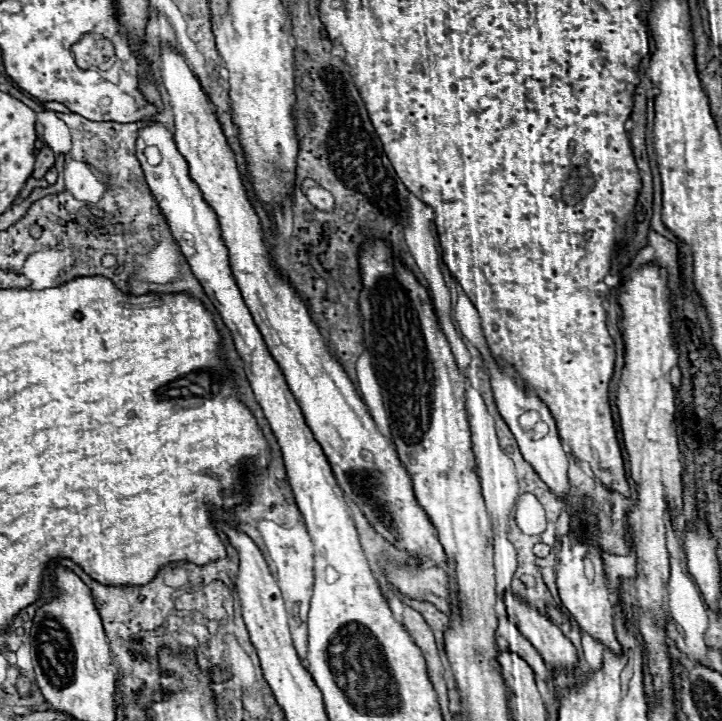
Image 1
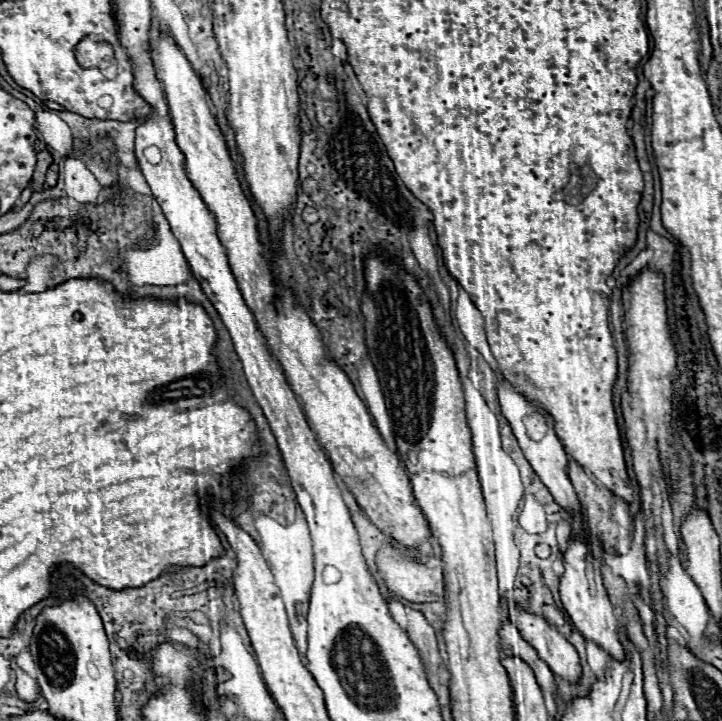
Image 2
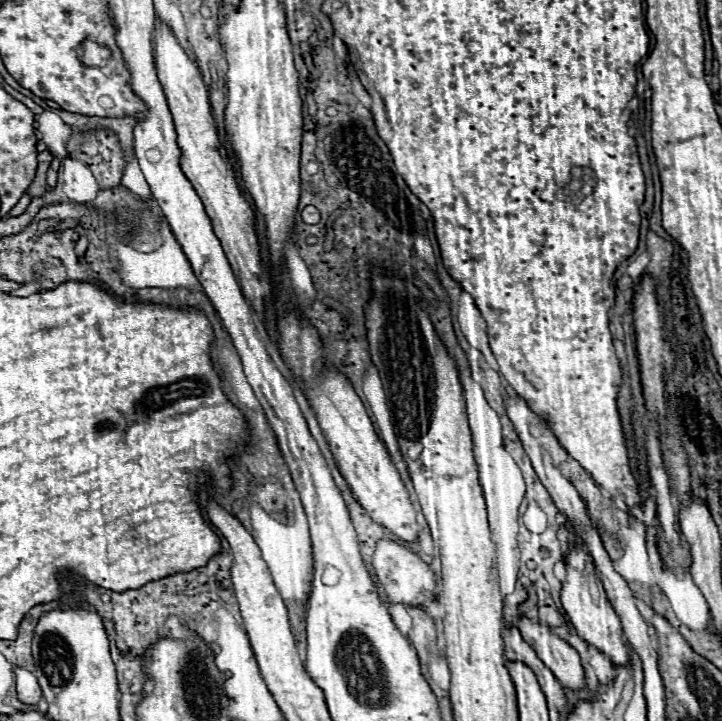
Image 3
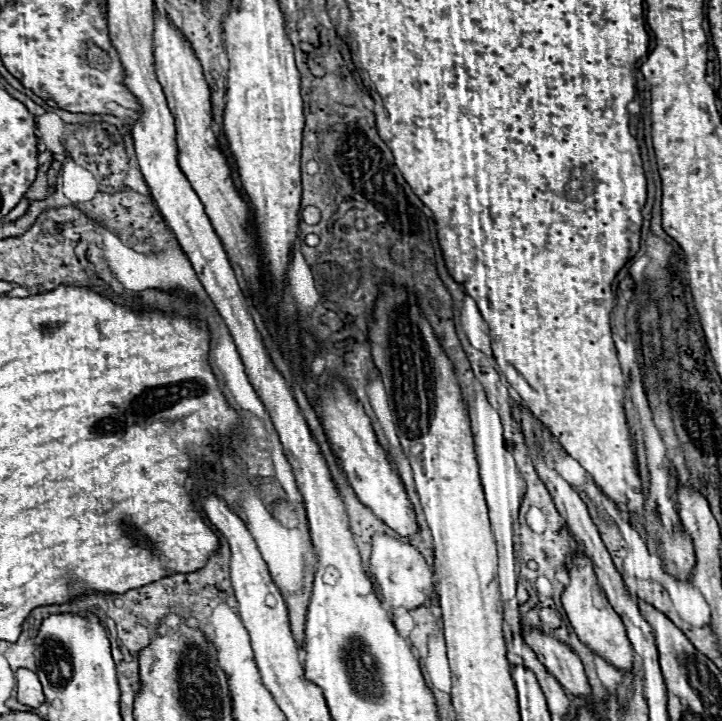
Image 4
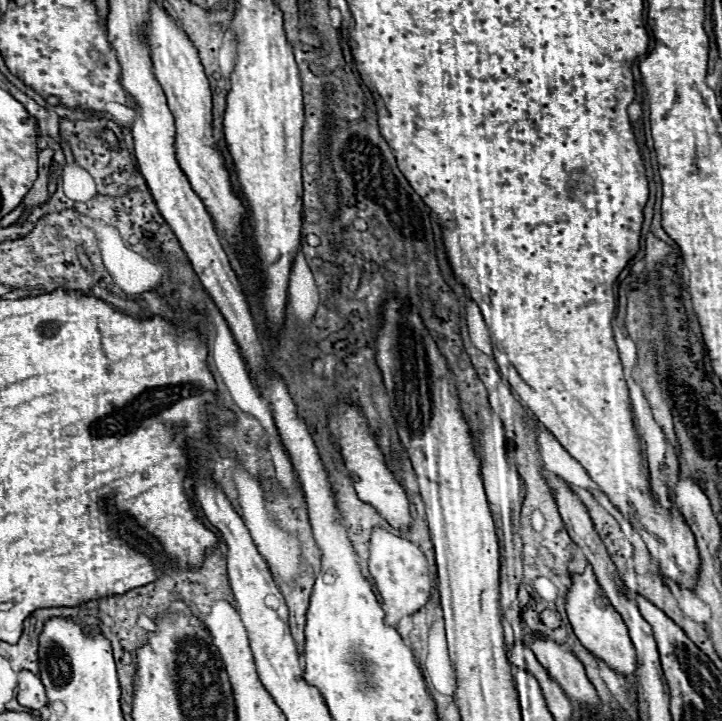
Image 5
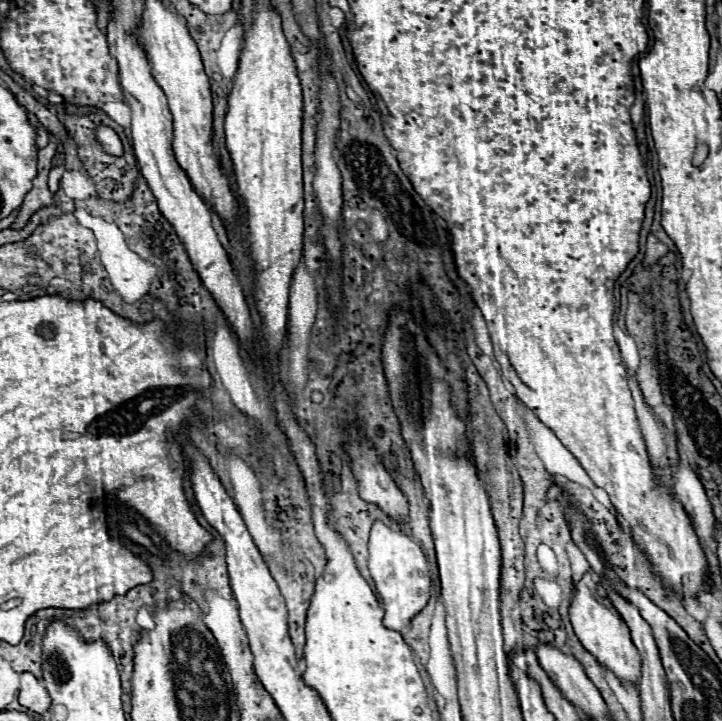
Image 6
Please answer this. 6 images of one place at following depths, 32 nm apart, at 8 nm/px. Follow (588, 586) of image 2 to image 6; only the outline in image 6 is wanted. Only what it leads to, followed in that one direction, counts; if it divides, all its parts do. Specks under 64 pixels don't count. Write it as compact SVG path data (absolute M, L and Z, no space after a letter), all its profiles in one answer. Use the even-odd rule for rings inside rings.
M588 570L586 576L574 588L574 596L572 596L572 604L570 604L570 622L574 626L574 632L580 638L582 646L602 666L606 666L610 672L614 672L614 676L618 676L622 682L638 688L642 662L640 662L636 646L632 644L630 630L628 630L626 622L622 620L620 612L614 608L614 604L610 604L608 598L602 598L598 594L598 590L596 590L598 584L596 584L596 578L592 574L594 572Z

